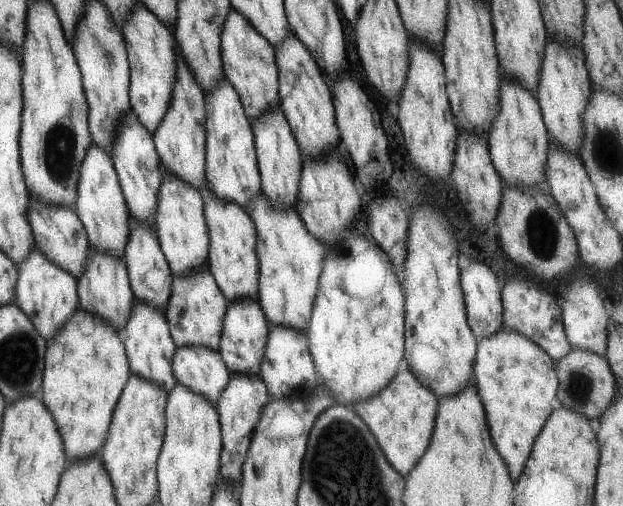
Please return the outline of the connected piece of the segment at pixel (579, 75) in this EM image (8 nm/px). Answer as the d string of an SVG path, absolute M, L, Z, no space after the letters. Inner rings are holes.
M546 38L541 55L541 64L535 97L539 105L542 123L550 141L577 156L581 134L580 116L585 108L592 85L586 71L584 54L580 47L565 39Z

